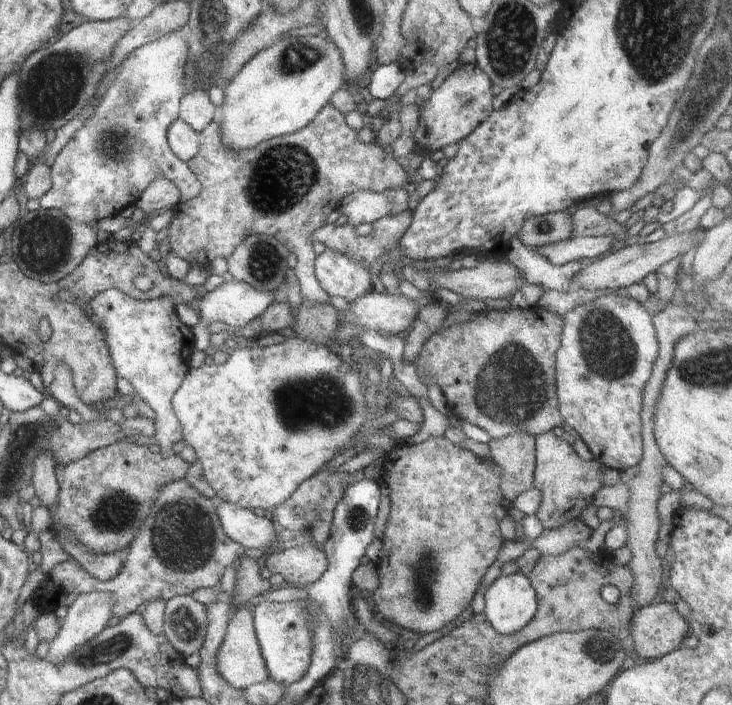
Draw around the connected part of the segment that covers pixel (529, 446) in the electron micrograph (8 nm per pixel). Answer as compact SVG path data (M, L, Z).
M512 433L505 437L489 440L493 462L501 466L502 476L500 481L500 490L506 501L512 500L525 490L532 487L533 474L535 469L535 436L526 433Z

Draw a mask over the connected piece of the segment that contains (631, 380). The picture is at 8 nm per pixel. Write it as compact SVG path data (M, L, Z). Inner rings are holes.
M609 291L563 316L555 360L560 416L578 433L594 459L616 472L638 465L643 455L642 389L659 355L652 314L649 305Z

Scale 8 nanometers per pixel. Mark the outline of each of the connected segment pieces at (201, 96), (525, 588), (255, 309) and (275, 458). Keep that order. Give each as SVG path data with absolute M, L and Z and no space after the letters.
M204 91L184 94L179 102L179 118L199 133L219 111Z
M517 573L500 575L484 592L487 621L501 635L522 630L537 611L537 596L530 579Z
M234 280L231 282L225 282L210 292L203 292L199 306L199 322L193 328L193 333L195 334L195 350L205 351L207 349L207 338L209 337L207 326L211 321L224 322L224 324L227 324L233 329L239 326L244 326L251 320L254 320L257 316L261 316L270 304L272 304L274 298L281 301L282 293L280 292L283 292L284 290L285 287L283 285L283 287L277 292L259 291L249 284Z
M288 337L282 344L269 347L251 344L249 347L233 350L224 364L208 365L204 363L200 368L190 368L183 378L180 388L174 393L171 403L174 414L182 425L185 444L189 444L196 451L197 458L202 465L204 478L214 489L218 500L234 503L250 510L260 508L260 510L267 511L274 510L279 504L282 504L301 482L315 475L322 468L336 464L335 457L338 456L338 450L344 450L346 444L372 414L366 406L365 391L366 385L361 379L360 373L353 369L345 357L341 359L324 345L315 345L298 337Z

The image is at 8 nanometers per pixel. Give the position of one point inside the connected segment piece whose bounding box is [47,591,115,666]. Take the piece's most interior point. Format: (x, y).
(88, 615)

